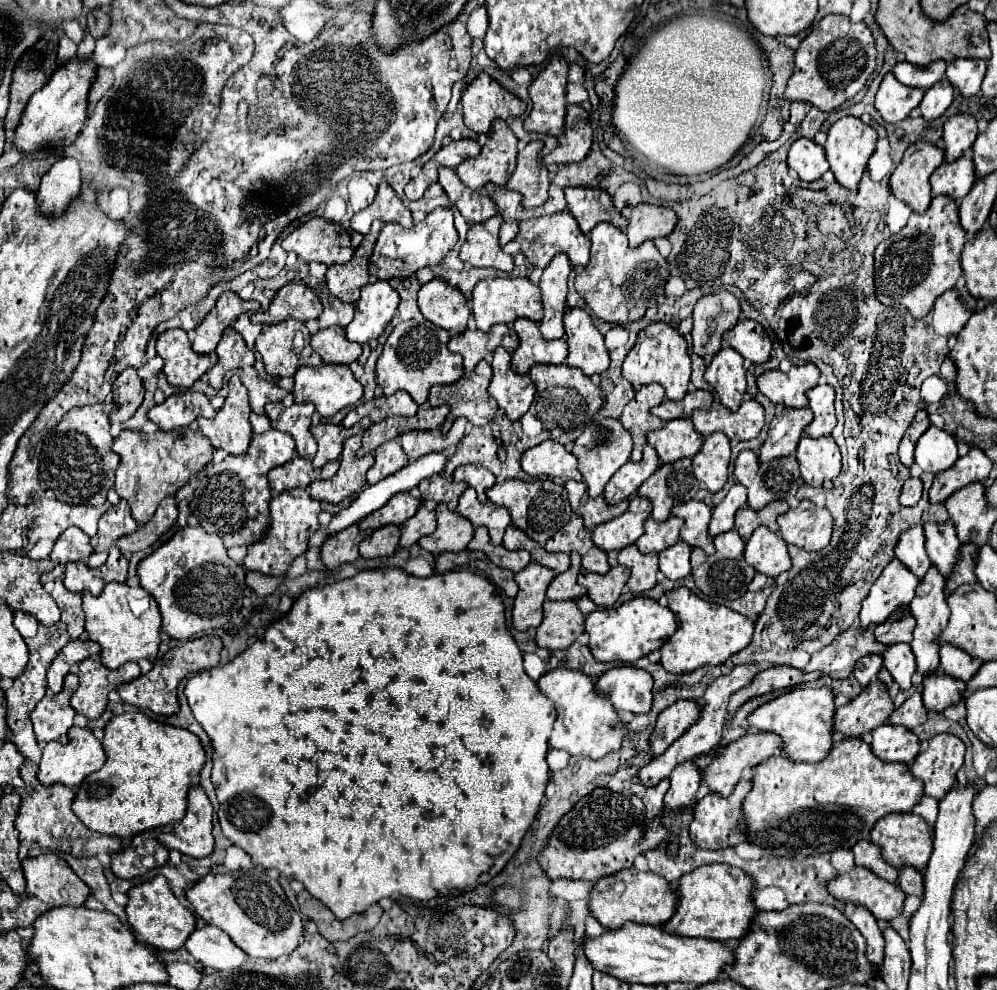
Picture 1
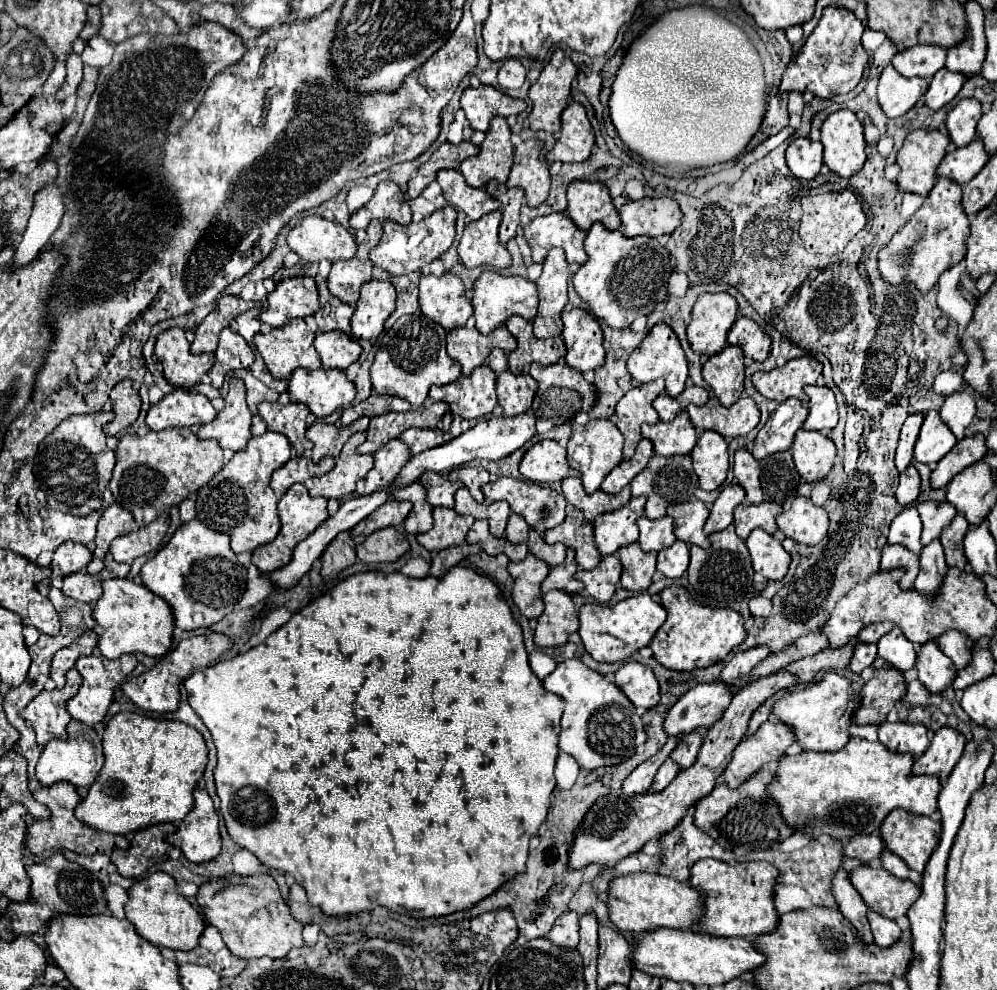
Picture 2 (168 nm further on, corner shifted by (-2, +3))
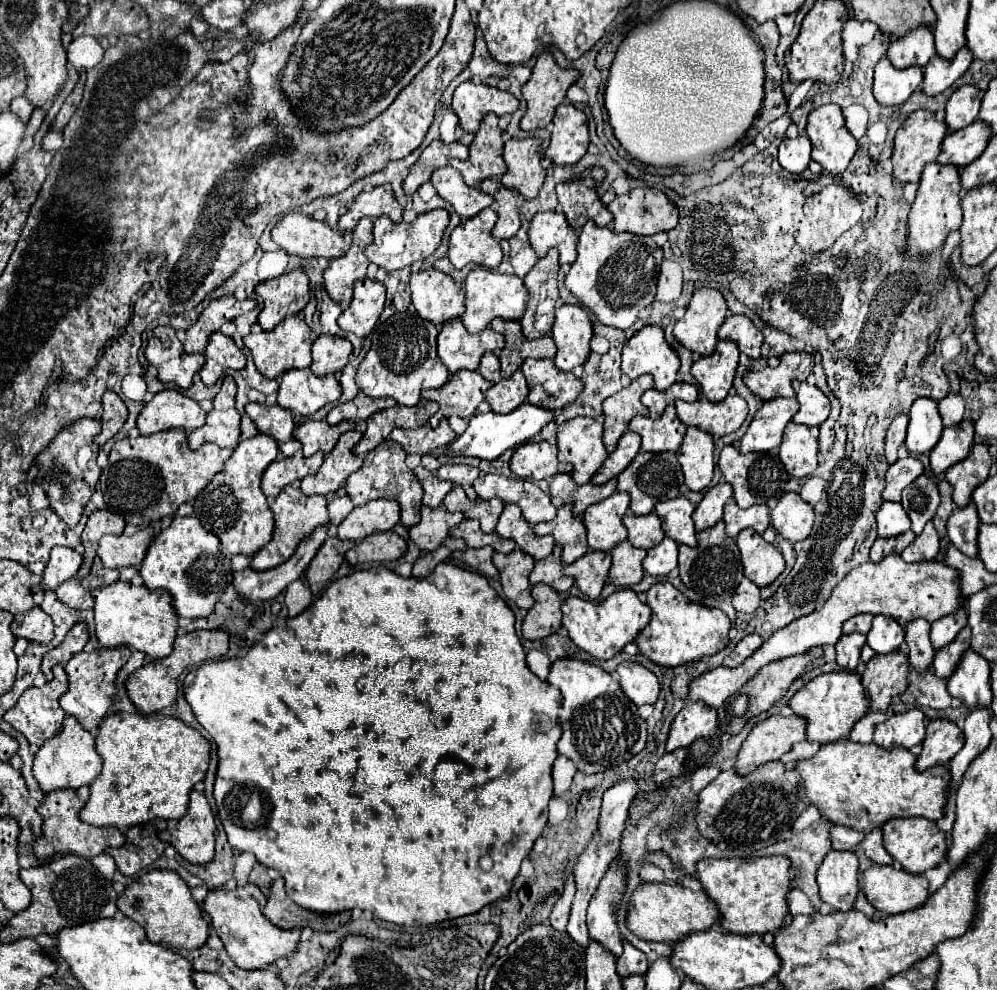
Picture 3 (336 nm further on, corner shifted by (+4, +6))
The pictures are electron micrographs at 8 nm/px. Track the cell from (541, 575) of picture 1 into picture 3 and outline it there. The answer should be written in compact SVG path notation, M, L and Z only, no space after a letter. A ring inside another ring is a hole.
M515 548L511 554L493 554L493 564L499 570L505 596L519 608L529 610L533 606L529 574L533 570L535 560Z

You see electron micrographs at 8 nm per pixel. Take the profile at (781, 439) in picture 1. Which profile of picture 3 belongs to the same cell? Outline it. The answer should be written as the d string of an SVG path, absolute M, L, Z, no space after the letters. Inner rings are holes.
M773 398L763 402L755 412L745 436L741 438L741 454L747 452L769 452L779 446L787 422L799 410L797 398Z

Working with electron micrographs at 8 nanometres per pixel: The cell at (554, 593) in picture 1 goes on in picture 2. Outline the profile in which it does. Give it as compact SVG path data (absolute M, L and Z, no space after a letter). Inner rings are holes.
M567 549L567 559L563 565L559 567L553 567L545 579L545 583L541 585L543 593L549 593L549 591L555 591L555 589L561 589L565 591L567 585L573 581L575 577L575 571L577 571L577 561L575 561L575 549Z

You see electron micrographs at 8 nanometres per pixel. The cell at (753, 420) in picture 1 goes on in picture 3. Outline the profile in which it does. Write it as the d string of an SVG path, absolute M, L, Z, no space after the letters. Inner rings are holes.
M733 394L727 396L721 402L707 402L707 400L697 400L697 402L685 402L677 400L677 418L685 426L695 426L713 438L721 438L725 434L735 432L747 418L747 402Z

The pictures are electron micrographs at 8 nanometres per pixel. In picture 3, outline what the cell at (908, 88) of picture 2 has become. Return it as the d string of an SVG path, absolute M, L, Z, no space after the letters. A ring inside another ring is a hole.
M881 58L875 66L873 96L879 104L885 106L903 104L921 82L923 82L921 66L909 66L897 70L887 58Z

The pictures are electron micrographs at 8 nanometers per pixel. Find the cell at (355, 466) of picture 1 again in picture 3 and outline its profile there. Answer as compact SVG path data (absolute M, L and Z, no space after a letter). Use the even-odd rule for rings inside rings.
M351 430L343 434L335 450L331 450L331 454L325 456L325 462L319 468L319 472L301 480L301 492L307 496L311 494L327 496L337 492L345 484L347 476L361 468L363 460L351 452L351 448L361 440L361 436L363 436L361 430Z

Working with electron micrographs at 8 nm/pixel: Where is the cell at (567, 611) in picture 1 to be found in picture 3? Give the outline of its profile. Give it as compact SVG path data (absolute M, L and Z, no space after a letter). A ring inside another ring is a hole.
M535 584L531 594L535 604L523 620L523 636L527 640L541 640L555 634L561 626L561 598L547 584Z

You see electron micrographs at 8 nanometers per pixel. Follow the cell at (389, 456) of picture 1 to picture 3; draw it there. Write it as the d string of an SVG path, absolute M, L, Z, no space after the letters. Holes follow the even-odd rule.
M385 440L381 442L375 450L371 450L359 472L353 472L347 478L345 490L349 494L349 498L353 500L355 506L363 506L369 500L377 500L377 498L387 498L387 500L397 500L400 506L400 522L403 526L411 528L415 522L419 522L419 510L421 510L421 498L423 498L423 488L419 484L419 480L415 478L413 470L407 468L405 464L405 450L393 442L393 440Z

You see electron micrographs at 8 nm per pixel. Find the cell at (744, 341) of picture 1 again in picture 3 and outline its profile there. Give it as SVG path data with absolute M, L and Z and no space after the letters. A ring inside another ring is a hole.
M731 316L723 322L723 326L718 330L718 339L733 341L739 344L739 350L747 354L749 358L759 358L761 356L761 344L763 344L763 334L759 328L747 318L747 316Z

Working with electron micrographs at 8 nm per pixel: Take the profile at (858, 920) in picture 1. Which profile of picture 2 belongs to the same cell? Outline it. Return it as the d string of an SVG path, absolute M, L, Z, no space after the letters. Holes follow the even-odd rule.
M839 869L833 877L833 895L839 903L841 913L853 923L853 927L859 931L863 941L873 943L873 933L871 933L871 927L867 921L867 905L863 903L861 895L851 885L847 871L843 871L843 869Z

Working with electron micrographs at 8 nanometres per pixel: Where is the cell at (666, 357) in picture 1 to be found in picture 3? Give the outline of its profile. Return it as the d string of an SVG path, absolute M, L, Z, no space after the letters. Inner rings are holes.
M645 326L623 346L623 372L635 380L643 374L651 374L657 390L667 390L679 370L679 356L667 344L663 328Z

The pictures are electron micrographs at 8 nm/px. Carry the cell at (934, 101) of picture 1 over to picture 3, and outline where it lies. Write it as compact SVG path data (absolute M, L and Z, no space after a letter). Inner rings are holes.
M967 46L959 48L959 52L955 54L955 58L951 60L943 60L937 54L931 58L931 62L927 62L927 66L923 68L923 92L929 96L937 96L941 92L945 92L957 78L963 76L963 72L969 68L973 60L973 54Z

